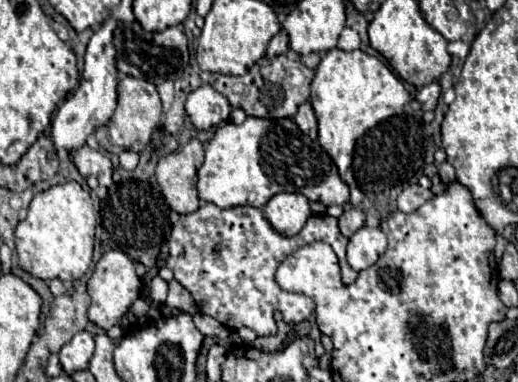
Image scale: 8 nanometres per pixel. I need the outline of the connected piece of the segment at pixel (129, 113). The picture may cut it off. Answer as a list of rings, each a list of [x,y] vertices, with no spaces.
[[[121,76],[117,108],[111,116],[111,122],[95,130],[95,138],[111,154],[121,154],[123,150],[141,152],[151,142],[151,134],[155,132],[155,128],[161,124],[161,110],[163,106],[161,106],[159,92],[151,82],[137,80],[131,76]]]

